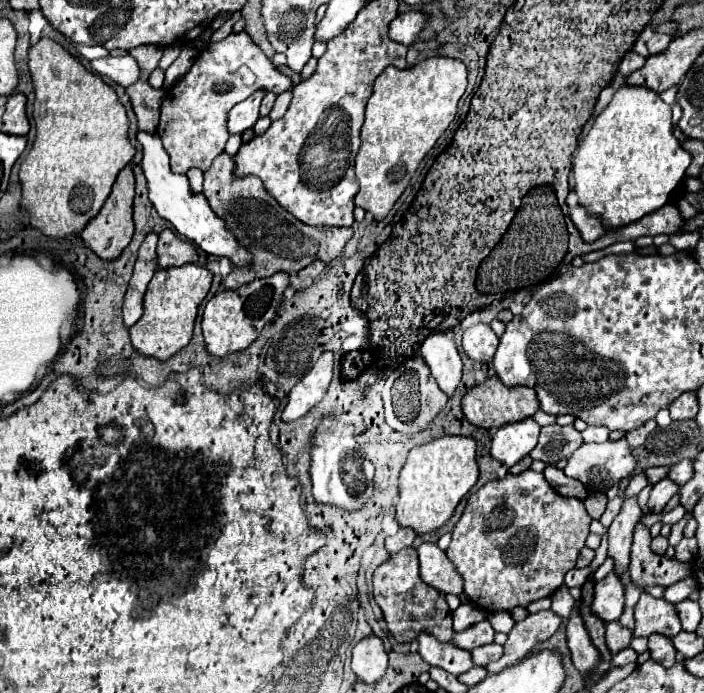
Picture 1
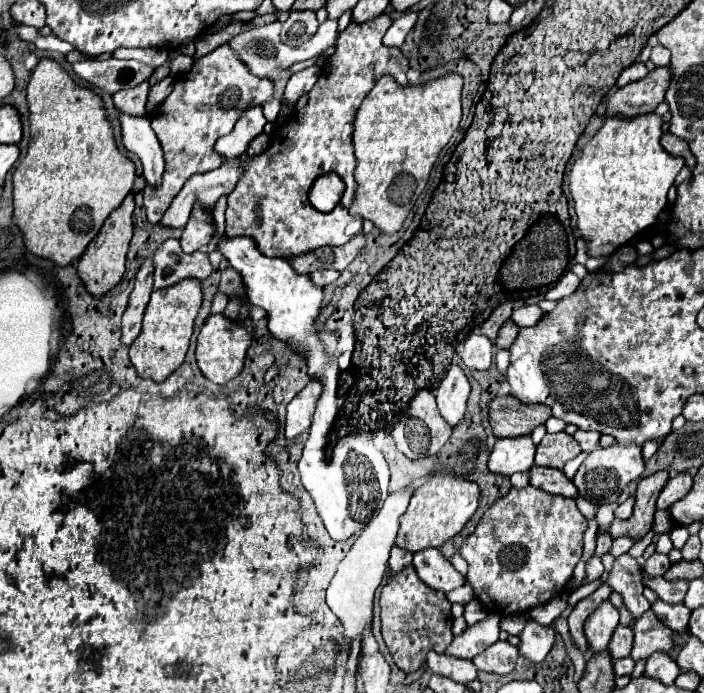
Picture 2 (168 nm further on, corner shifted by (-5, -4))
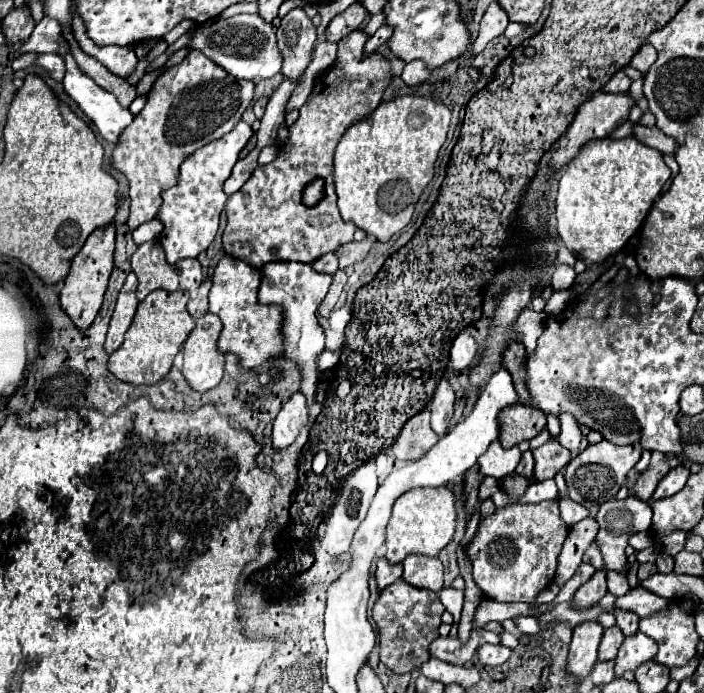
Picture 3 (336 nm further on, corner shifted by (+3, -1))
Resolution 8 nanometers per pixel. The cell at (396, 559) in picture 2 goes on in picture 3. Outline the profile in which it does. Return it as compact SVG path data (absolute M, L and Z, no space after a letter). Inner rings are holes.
M381 557L381 559L377 561L377 571L375 571L375 579L377 579L377 587L379 587L379 591L385 589L387 585L391 585L393 581L397 581L397 579L401 577L401 573L403 573L401 563L397 563L397 565L389 565L387 559Z

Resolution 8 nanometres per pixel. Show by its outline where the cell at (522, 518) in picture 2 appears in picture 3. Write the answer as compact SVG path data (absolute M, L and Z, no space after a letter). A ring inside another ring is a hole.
M557 501L517 503L497 509L479 523L475 541L469 547L473 579L479 589L495 601L531 603L555 577L557 557L569 527L559 517Z

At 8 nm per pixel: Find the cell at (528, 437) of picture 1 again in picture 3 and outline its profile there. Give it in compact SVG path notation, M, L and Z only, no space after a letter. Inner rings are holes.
M493 441L493 445L489 445L489 449L479 457L479 471L481 475L503 479L505 475L515 471L519 459L521 451L517 447L503 449L499 441Z

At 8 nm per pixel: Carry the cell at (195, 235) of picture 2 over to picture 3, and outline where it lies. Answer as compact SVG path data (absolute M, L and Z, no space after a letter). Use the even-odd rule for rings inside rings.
M239 121L227 135L223 135L217 141L211 141L209 145L201 147L191 157L187 157L181 165L177 183L165 189L163 205L159 207L155 219L163 223L163 231L157 241L161 243L169 265L181 259L189 259L189 257L193 259L201 251L207 251L207 247L211 245L219 229L221 211L227 201L223 183L231 175L231 169L239 159L239 151L247 145L251 135L253 135L251 125L245 121Z

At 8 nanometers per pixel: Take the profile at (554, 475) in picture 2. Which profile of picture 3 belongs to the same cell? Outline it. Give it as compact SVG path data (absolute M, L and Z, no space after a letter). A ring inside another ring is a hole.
M525 451L523 453L523 457L521 457L521 461L519 461L519 465L517 465L517 469L515 469L519 475L525 475L531 483L535 483L533 481L533 455L531 455L531 451Z

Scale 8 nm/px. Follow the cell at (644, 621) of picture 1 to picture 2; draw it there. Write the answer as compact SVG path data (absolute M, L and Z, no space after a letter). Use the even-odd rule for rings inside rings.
M651 608L635 622L633 632L635 632L635 642L631 650L633 660L649 658L657 650L669 652L669 648L673 648L673 630L661 624L661 620L657 620L657 616L651 612Z

